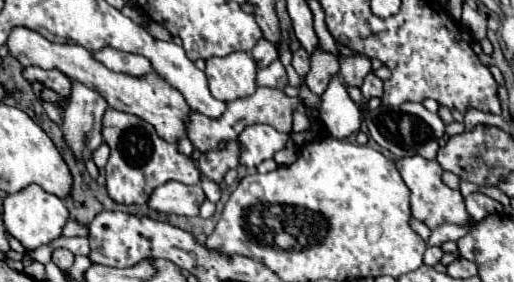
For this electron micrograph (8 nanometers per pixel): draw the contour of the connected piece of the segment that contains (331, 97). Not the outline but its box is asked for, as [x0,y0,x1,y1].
[319,76,361,140]

